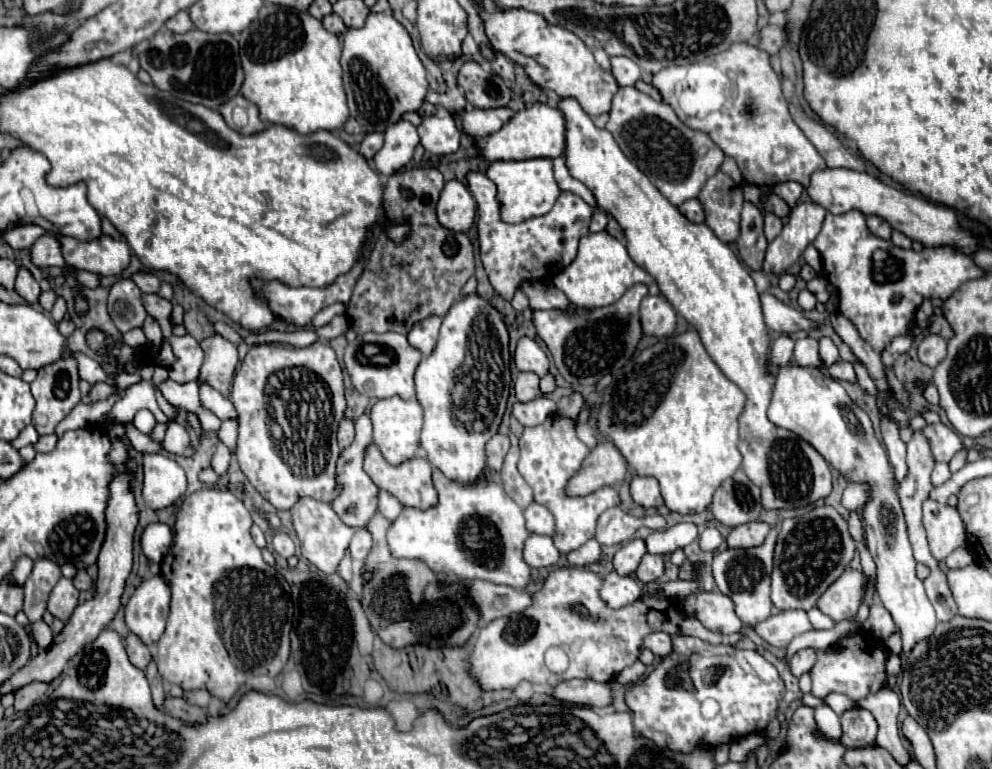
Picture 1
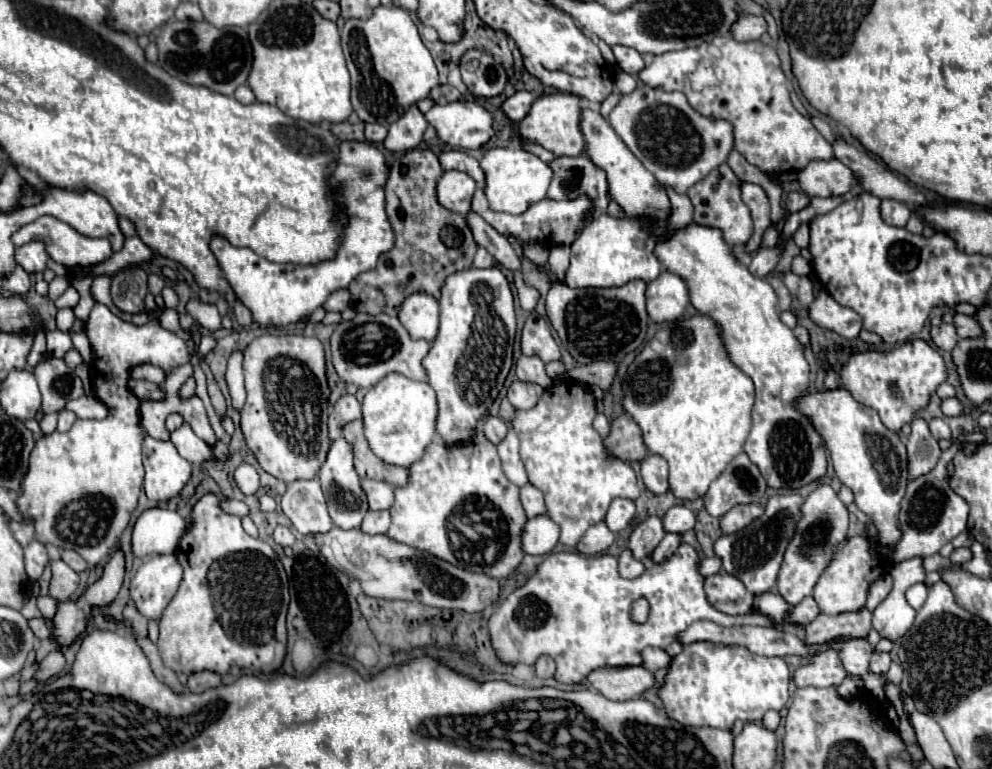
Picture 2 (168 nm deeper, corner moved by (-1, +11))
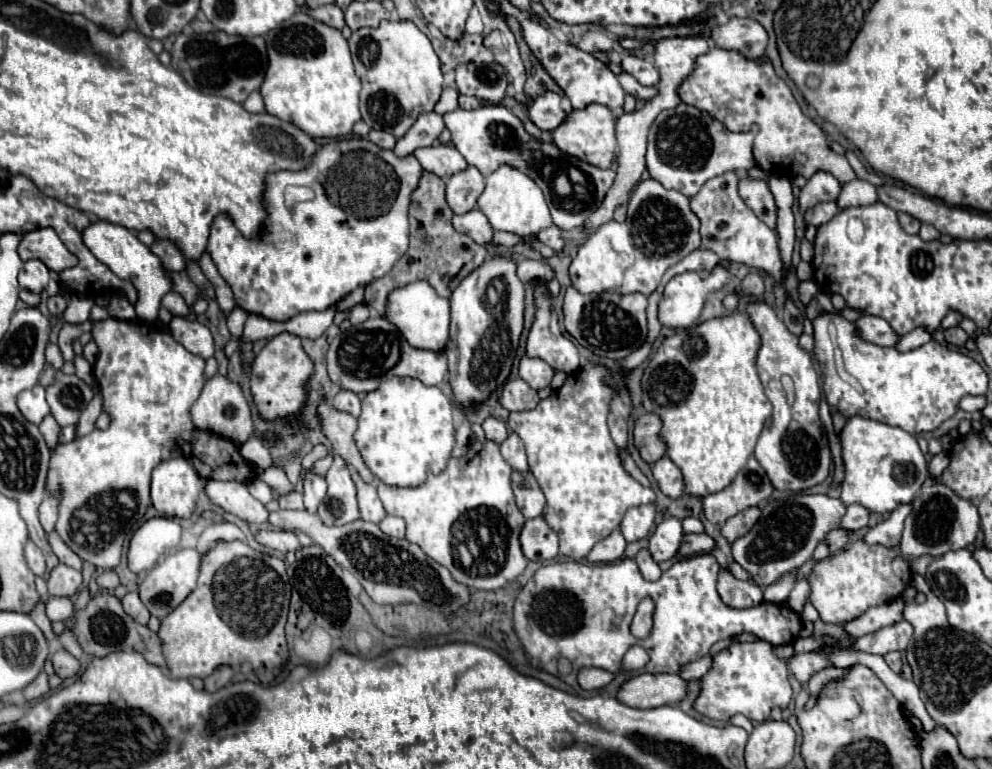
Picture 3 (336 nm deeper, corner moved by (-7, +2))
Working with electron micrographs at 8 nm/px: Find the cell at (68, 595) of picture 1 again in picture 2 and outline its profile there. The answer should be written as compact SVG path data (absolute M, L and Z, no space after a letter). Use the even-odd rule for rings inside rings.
M53 560L51 568L53 568L53 578L49 584L49 594L59 602L67 602L79 586L79 574L73 568L69 568L63 560Z

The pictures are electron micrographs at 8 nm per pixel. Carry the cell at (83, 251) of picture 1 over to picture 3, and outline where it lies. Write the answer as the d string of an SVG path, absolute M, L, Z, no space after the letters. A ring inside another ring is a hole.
M51 227L25 233L19 245L19 257L23 261L41 259L51 271L57 273L75 267L75 263L79 263L77 255L65 247L65 243L57 237L57 233Z

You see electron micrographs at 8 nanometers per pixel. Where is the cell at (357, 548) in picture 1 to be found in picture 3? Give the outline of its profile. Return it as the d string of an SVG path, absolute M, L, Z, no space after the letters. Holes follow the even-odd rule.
M387 515L387 517L379 523L379 529L381 529L385 535L397 537L397 539L403 539L403 537L405 537L405 521L403 521L401 517Z

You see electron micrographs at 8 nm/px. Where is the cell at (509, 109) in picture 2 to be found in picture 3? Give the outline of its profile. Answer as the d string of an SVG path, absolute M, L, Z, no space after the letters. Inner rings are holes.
M543 93L529 105L529 119L541 131L553 131L563 119L565 111L561 109L561 99L555 93Z

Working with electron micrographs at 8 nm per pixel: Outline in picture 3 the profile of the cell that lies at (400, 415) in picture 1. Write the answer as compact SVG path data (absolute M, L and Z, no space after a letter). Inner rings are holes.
M391 377L379 385L377 391L371 391L363 399L363 413L359 415L359 427L355 431L357 447L367 463L367 467L387 485L417 487L425 481L427 473L441 473L451 457L455 445L453 437L453 405L449 397L439 387L427 387L411 377Z

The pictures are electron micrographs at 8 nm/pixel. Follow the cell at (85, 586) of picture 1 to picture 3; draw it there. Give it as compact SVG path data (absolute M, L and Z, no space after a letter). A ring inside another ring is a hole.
M55 531L49 535L49 545L51 545L53 553L59 557L61 563L65 563L65 565L69 565L69 567L75 567L77 571L83 569L83 559L79 559L79 555L75 555L75 553L59 539L59 535L57 535Z

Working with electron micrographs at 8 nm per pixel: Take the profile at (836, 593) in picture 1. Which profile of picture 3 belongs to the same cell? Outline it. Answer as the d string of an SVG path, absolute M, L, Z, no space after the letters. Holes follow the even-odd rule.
M855 541L843 551L829 555L819 561L809 575L811 583L811 605L819 611L825 623L847 623L871 607L883 605L897 599L903 589L911 583L911 567L899 555L899 549L887 549L883 545L867 545L865 541Z

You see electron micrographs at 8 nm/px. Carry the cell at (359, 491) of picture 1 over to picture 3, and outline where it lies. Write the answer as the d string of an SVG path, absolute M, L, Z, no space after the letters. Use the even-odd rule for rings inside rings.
M335 455L331 469L327 471L327 505L321 505L319 517L325 525L345 525L359 519L359 505L355 499L355 481L351 479L353 471Z

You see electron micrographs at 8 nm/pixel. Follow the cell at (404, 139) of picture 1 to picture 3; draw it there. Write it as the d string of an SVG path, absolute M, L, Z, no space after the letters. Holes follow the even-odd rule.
M423 113L413 123L413 127L401 139L397 139L393 153L399 157L405 157L405 155L413 155L413 151L419 147L431 147L443 129L445 129L445 125L443 125L441 115Z

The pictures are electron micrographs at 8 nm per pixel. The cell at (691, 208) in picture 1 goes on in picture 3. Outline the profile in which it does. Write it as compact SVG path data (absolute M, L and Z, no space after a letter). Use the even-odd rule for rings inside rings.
M645 179L633 191L629 213L623 223L603 223L579 249L569 265L571 283L581 293L643 293L651 295L663 273L695 251L701 243L699 219L689 209L689 199L679 191L669 191L655 179Z

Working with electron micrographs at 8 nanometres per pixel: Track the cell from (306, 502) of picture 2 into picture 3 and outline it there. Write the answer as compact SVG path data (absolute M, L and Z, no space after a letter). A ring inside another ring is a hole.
M307 473L307 477L305 477L305 487L303 487L303 495L305 495L305 509L307 509L309 513L317 513L317 507L319 507L319 503L323 501L325 491L327 491L325 479Z

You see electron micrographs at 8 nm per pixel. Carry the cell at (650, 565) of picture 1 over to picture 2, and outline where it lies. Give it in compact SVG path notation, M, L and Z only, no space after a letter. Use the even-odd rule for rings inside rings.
M665 534L665 538L659 542L659 546L653 552L653 562L665 562L667 558L673 556L673 552L681 544L681 534Z

